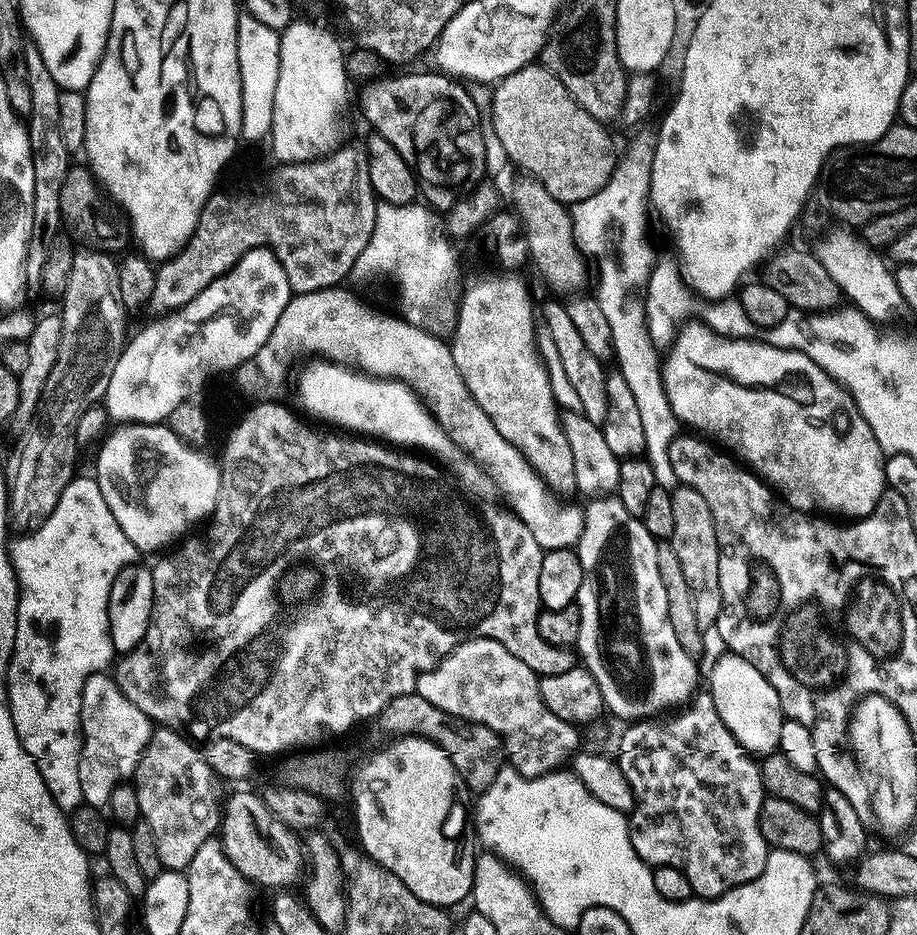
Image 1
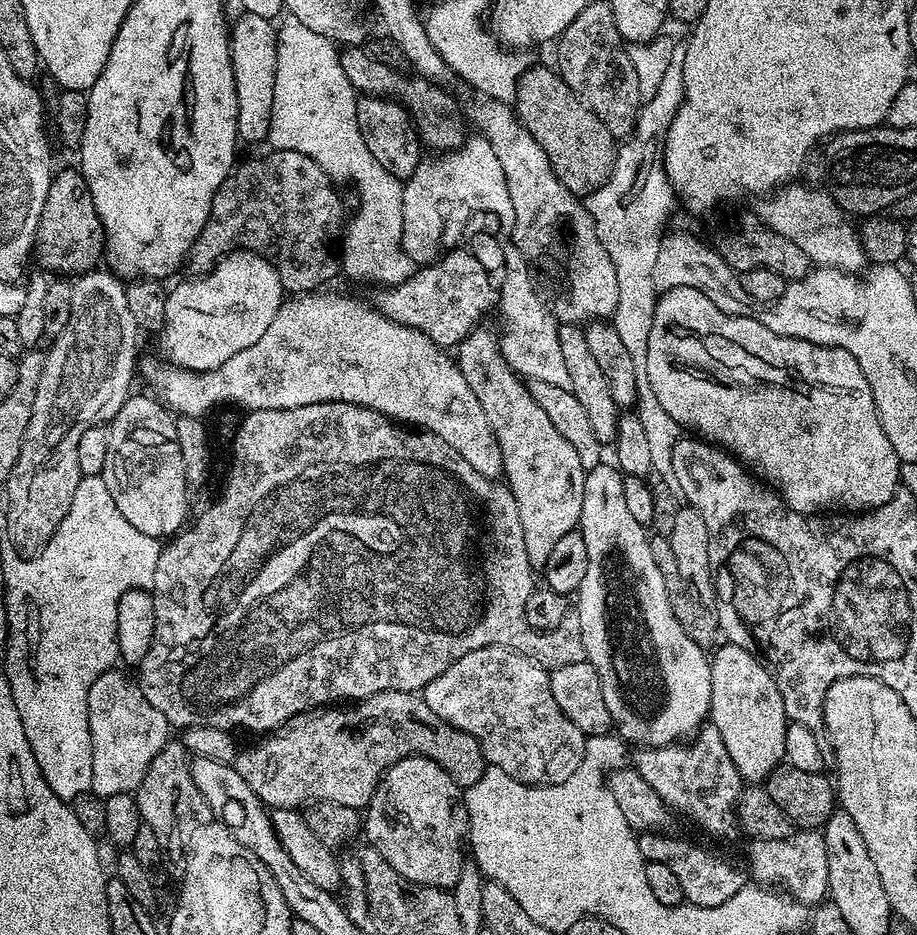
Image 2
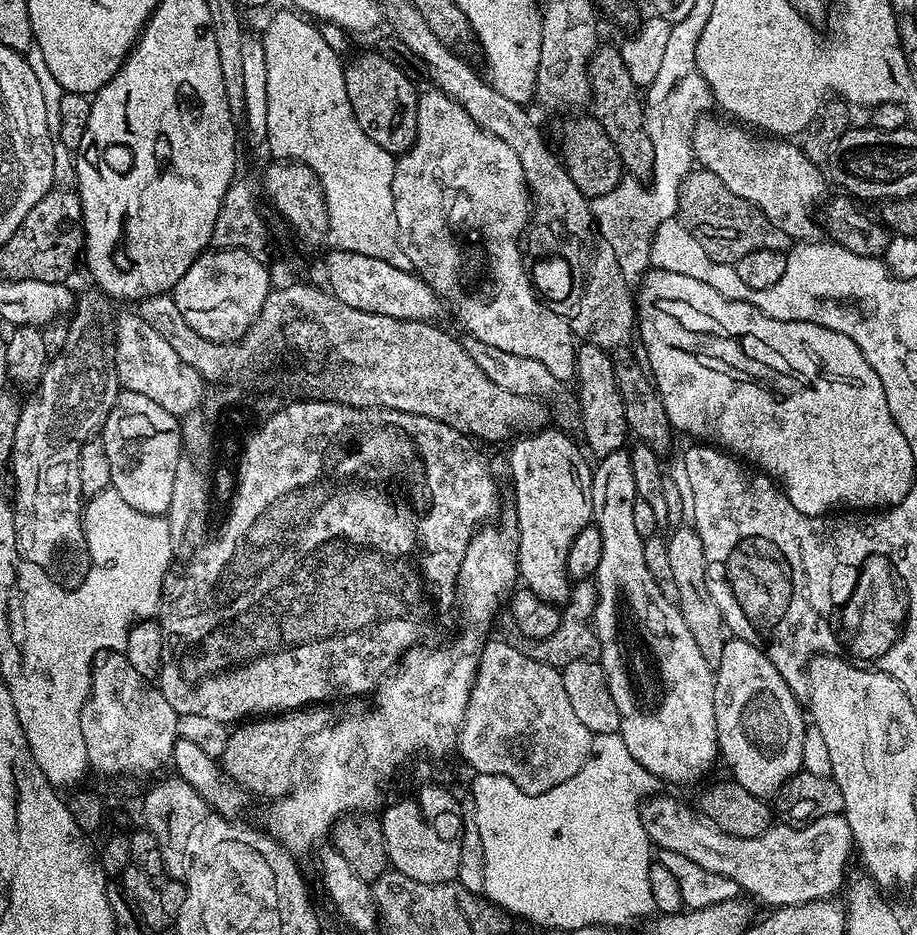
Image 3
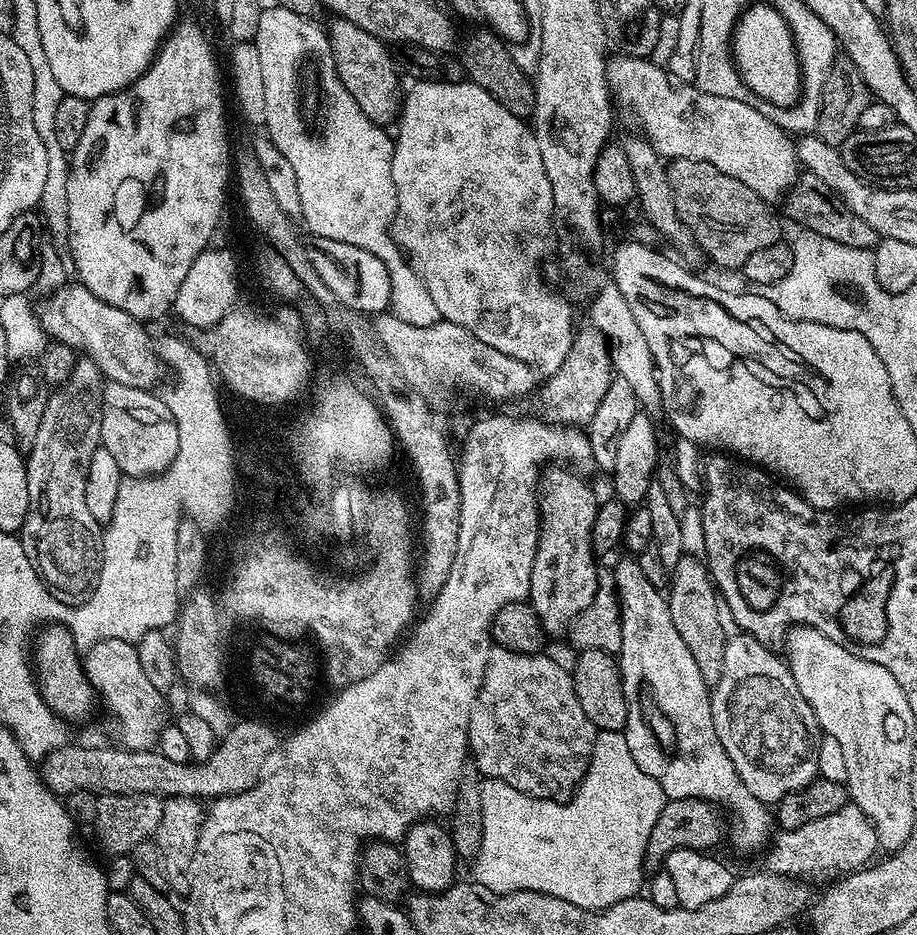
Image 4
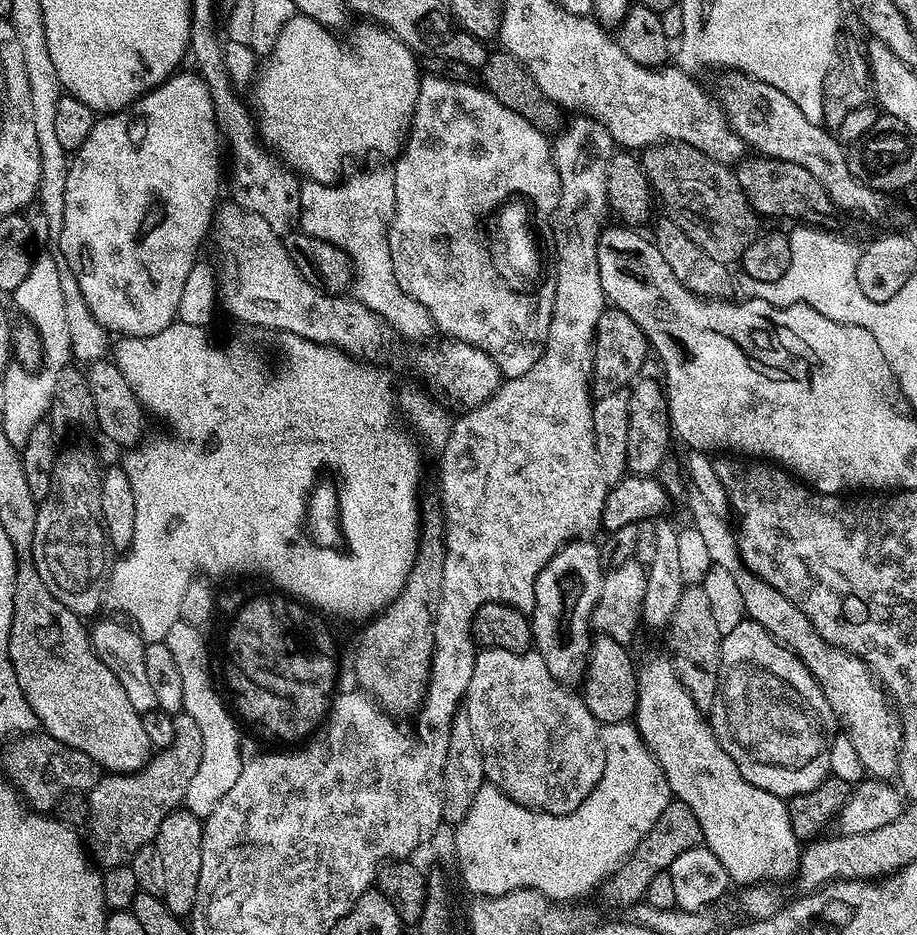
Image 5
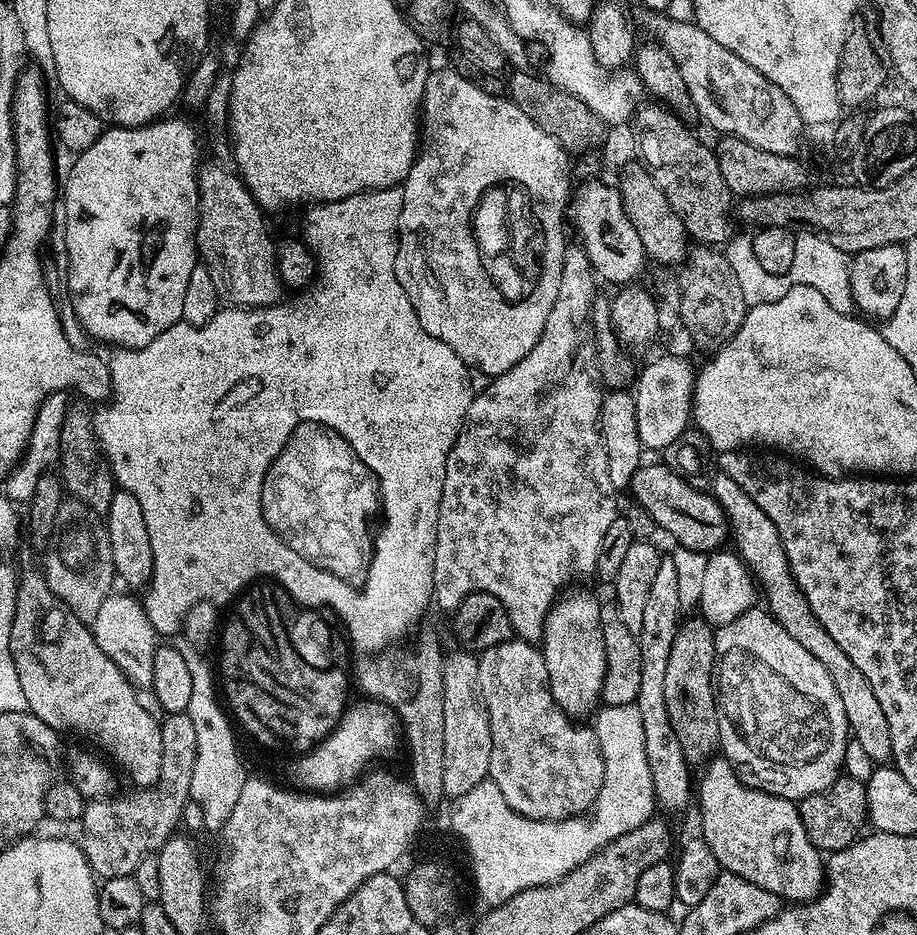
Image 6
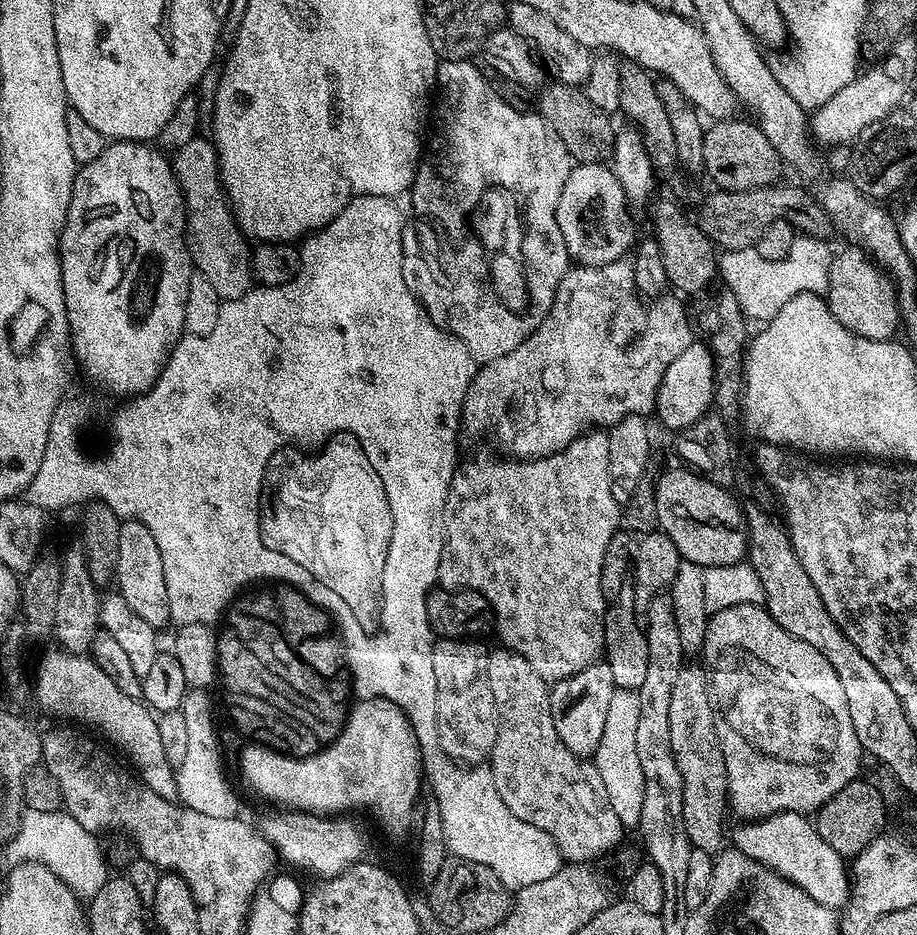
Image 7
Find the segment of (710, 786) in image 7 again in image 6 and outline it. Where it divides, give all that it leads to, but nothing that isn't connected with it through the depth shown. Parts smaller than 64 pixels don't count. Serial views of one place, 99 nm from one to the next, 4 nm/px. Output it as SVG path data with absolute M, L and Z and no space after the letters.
M703 618L685 619L674 638L670 662L666 665L666 710L678 734L682 754L689 765L703 766L717 755L720 727L716 709L717 689L714 687L716 667L716 634Z

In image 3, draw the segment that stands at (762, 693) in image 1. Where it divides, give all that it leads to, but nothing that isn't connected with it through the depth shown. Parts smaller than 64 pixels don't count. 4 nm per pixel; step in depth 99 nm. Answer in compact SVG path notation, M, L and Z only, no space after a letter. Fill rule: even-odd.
M728 638L724 641L722 662L714 669L716 685L714 686L714 718L716 719L716 746L719 759L729 768L731 779L738 782L750 794L761 798L775 797L776 791L785 784L795 772L803 769L803 736L806 729L806 716L802 711L802 704L796 701L793 685L787 684L778 674L774 662L760 648L754 647L750 642ZM768 690L764 694L764 708L740 708L742 702L752 692Z

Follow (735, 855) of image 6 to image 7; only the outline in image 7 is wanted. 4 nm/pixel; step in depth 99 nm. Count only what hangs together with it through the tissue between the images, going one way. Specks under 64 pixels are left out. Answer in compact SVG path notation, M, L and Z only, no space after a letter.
M779 812L773 816L744 822L736 833L731 833L731 843L742 854L754 858L767 868L772 868L799 888L808 888L808 876L824 892L844 892L850 888L850 868L845 857L840 856L815 830L810 830L807 815L798 812Z

